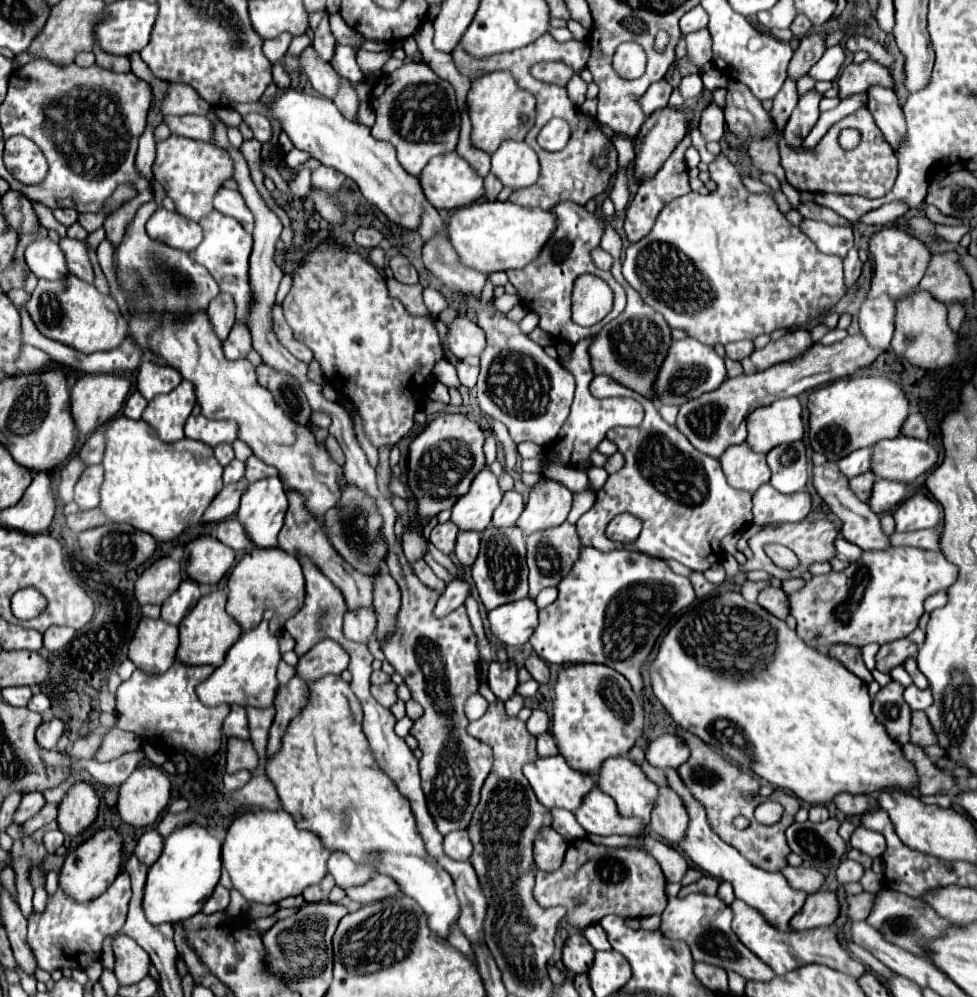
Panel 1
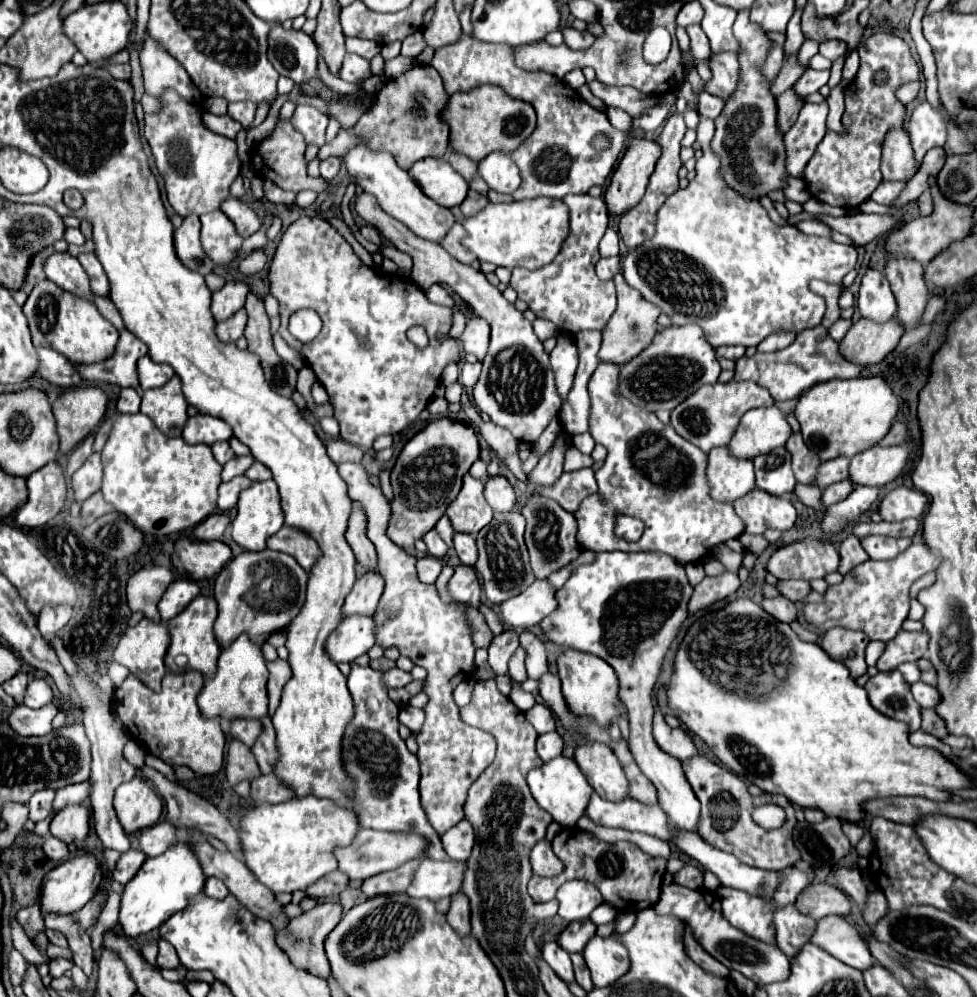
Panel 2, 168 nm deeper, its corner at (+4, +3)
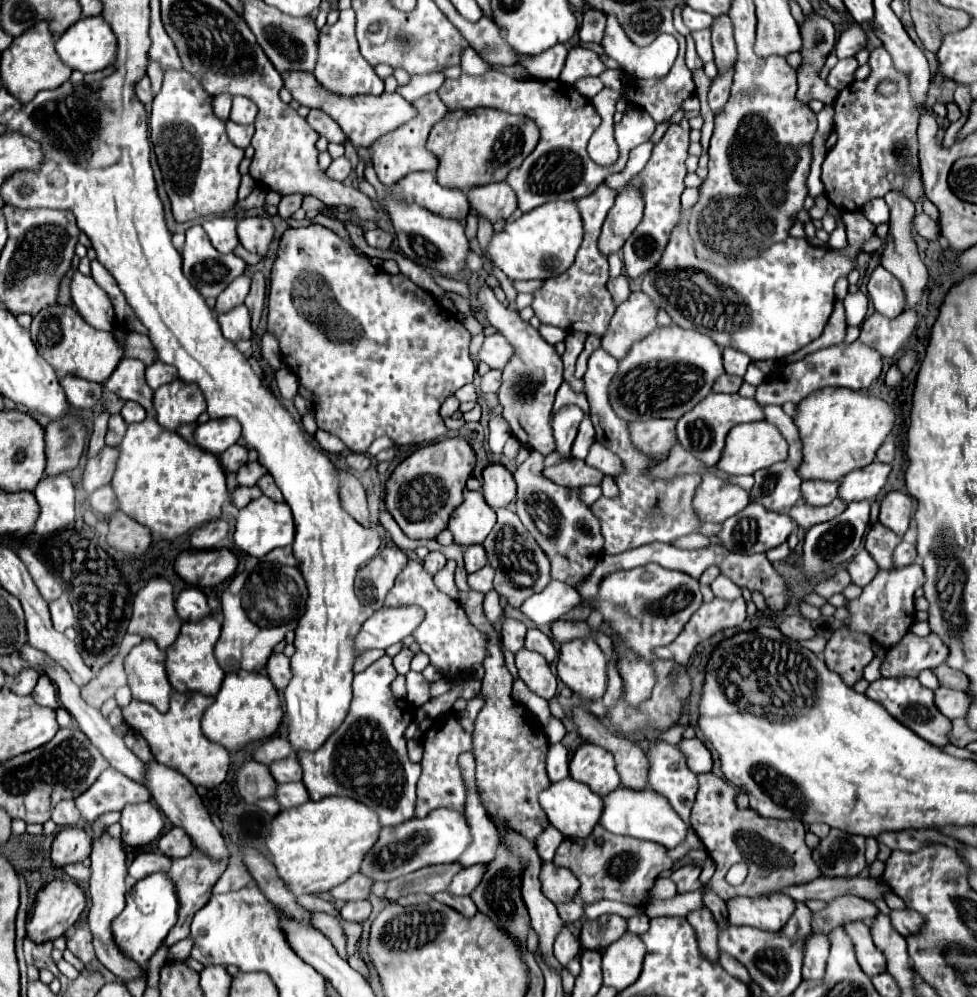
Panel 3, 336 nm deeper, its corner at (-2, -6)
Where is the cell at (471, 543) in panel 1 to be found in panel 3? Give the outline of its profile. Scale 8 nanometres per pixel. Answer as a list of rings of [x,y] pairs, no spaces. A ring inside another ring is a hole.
[[[471,545],[465,549],[465,569],[467,573],[473,573],[477,569],[483,569],[487,565],[487,557],[485,557],[485,549],[481,545]]]

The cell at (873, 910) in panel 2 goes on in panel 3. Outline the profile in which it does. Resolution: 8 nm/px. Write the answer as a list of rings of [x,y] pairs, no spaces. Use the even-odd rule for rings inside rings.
[[[899,909],[899,911],[891,911],[891,925],[895,931],[899,931],[903,937],[907,937],[921,929],[923,919],[919,913],[915,913],[911,909]]]

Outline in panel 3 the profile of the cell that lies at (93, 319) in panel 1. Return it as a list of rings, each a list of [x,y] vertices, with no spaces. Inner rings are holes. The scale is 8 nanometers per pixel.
[[[51,305],[41,309],[41,313],[33,317],[31,337],[39,355],[55,369],[57,377],[71,373],[87,381],[103,383],[123,359],[123,347],[117,343],[117,339],[109,331],[87,325],[79,311],[69,305]]]

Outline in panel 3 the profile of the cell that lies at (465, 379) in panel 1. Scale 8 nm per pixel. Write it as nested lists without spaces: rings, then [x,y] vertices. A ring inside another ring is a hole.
[[[487,371],[481,377],[481,383],[479,383],[481,393],[495,393],[499,387],[501,387],[501,371]]]

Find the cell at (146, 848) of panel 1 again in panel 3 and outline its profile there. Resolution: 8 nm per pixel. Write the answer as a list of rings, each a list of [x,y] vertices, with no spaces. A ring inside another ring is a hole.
[[[173,827],[171,831],[163,833],[159,839],[157,839],[157,847],[163,855],[171,857],[171,859],[181,859],[181,857],[187,857],[191,851],[193,851],[193,843],[189,841],[187,833],[183,829],[177,829]]]

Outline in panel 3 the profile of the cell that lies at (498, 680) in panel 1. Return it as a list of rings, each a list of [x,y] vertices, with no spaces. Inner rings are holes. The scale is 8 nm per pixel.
[[[505,619],[503,629],[501,629],[503,647],[509,649],[511,653],[517,653],[525,643],[525,631],[527,631],[525,623],[521,623],[517,619]]]

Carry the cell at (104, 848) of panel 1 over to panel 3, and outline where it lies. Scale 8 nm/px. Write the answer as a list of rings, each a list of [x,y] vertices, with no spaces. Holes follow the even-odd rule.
[[[55,879],[51,883],[47,883],[35,899],[35,905],[31,909],[29,921],[27,921],[27,935],[35,941],[35,943],[43,943],[43,941],[53,941],[57,937],[61,937],[67,929],[75,927],[75,923],[79,921],[81,913],[87,909],[87,895],[83,891],[83,887],[71,879]]]

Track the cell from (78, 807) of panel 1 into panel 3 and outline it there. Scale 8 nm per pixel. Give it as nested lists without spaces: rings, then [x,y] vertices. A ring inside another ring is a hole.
[[[63,827],[53,839],[51,859],[57,867],[83,861],[91,855],[91,843],[93,837],[83,827]]]

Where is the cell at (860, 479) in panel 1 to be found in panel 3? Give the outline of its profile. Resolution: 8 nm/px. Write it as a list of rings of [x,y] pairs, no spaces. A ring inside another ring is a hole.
[[[837,497],[833,503],[823,505],[823,507],[799,503],[799,505],[795,505],[795,507],[789,511],[789,515],[795,519],[797,525],[809,529],[809,527],[813,527],[813,525],[817,525],[817,523],[825,523],[825,521],[837,517],[837,515],[839,515],[841,511],[845,511],[845,509],[847,509],[847,503]]]

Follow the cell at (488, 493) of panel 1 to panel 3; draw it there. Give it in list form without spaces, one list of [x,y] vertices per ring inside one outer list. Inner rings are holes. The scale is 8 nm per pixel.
[[[465,489],[463,503],[453,511],[447,529],[461,547],[469,547],[483,543],[495,523],[495,511],[485,503],[481,491]]]

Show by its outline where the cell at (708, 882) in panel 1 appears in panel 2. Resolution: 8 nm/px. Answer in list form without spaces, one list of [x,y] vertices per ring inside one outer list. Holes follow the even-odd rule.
[[[685,864],[679,872],[673,874],[673,882],[681,884],[685,888],[701,890],[701,886],[703,886],[703,870],[693,866],[693,864]]]

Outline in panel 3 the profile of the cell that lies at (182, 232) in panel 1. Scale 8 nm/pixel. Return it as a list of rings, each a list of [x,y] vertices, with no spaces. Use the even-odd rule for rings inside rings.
[[[201,225],[189,227],[185,235],[187,235],[187,241],[185,241],[185,249],[183,249],[183,253],[181,253],[181,257],[183,257],[183,273],[185,273],[185,277],[191,281],[191,285],[193,285],[205,299],[217,297],[235,277],[243,275],[247,263],[245,263],[241,257],[237,257],[235,253],[229,253],[229,255],[217,253],[217,249],[213,249],[213,245],[211,245],[211,241],[209,241],[209,237],[207,237],[207,233],[203,231]]]

